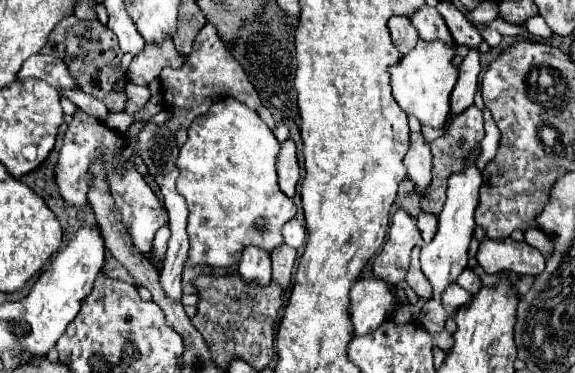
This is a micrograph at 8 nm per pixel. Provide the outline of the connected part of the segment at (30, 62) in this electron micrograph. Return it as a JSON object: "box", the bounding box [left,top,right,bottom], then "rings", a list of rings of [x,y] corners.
{"box":[18,55,78,89],"rings":[[[32,55],[24,61],[18,79],[40,79],[46,81],[52,87],[62,89],[78,89],[76,79],[72,79],[72,73],[68,71],[68,65],[64,63],[62,57],[54,55]]]}

